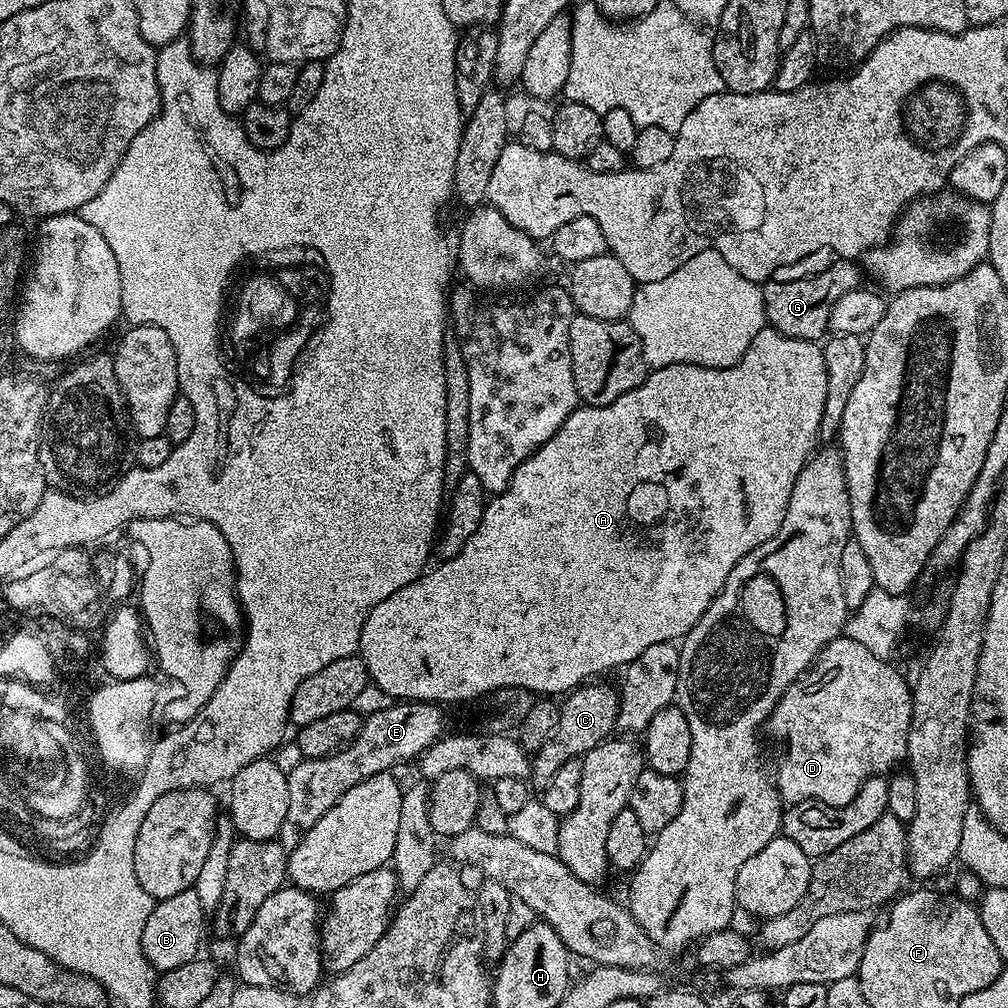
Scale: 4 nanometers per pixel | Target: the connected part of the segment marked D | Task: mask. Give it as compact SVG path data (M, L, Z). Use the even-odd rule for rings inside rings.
M842 634L825 644L811 668L782 694L772 711L770 728L772 724L773 734L780 739L780 777L777 775L774 783L785 805L817 800L835 808L846 806L869 778L891 773L905 761L912 717L912 689L909 681L904 681L903 674L888 663L892 662L870 654L862 642L854 642Z

